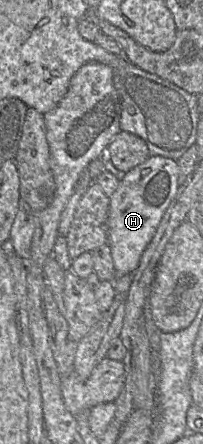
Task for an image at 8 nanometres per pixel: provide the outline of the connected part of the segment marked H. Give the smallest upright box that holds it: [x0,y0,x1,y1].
[108,156,179,276]

